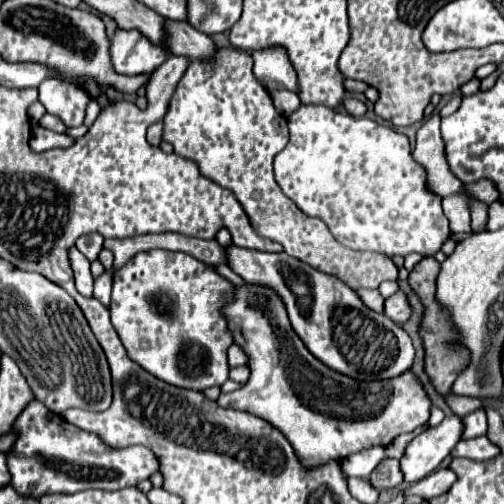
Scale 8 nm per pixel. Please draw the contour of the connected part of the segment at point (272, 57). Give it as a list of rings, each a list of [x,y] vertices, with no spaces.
[[[267,48],[253,52],[255,60],[255,76],[257,80],[271,92],[277,88],[285,88],[291,92],[299,90],[297,76],[293,66],[289,64],[289,58],[285,56],[283,48]]]

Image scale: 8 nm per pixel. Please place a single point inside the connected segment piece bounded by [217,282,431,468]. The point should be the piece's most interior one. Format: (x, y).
(326, 416)

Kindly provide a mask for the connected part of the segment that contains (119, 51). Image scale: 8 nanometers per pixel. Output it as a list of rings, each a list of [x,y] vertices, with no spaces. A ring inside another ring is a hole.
[[[117,28],[111,40],[111,62],[117,74],[149,76],[165,60],[167,60],[167,52],[145,40],[141,32],[125,32]]]

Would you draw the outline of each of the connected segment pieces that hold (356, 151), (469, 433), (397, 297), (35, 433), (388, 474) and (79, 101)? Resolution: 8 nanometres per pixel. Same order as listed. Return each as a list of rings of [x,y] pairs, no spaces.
[[[301,104],[289,118],[289,144],[275,156],[275,180],[307,216],[321,218],[331,234],[351,250],[371,250],[387,256],[419,252],[433,256],[451,236],[441,198],[425,188],[425,170],[411,160],[409,138],[369,118],[355,118],[327,106]]]
[[[475,410],[471,412],[469,416],[463,418],[463,434],[461,438],[467,440],[467,438],[477,438],[481,434],[487,432],[487,416],[485,416],[485,410]]]
[[[401,290],[385,300],[385,316],[389,316],[397,324],[407,322],[407,318],[411,316],[411,308],[409,308],[407,298],[405,298],[405,294]]]
[[[33,400],[33,404],[25,408],[13,430],[19,434],[19,438],[7,456],[11,484],[17,488],[17,492],[29,492],[35,498],[53,492],[75,494],[89,488],[121,490],[127,486],[137,486],[141,480],[147,480],[153,472],[157,472],[157,458],[153,452],[149,452],[149,448],[105,448],[97,436],[89,436],[87,432],[73,428],[73,424],[49,412],[39,400]]]
[[[385,458],[385,460],[381,460],[379,466],[371,472],[369,482],[371,482],[373,488],[377,488],[377,490],[395,488],[395,486],[403,484],[403,480],[401,480],[401,470],[399,470],[399,460],[395,460],[395,458]]]
[[[45,80],[45,84],[39,86],[39,102],[49,114],[61,118],[65,126],[83,124],[89,100],[91,98],[81,88],[61,80]]]

